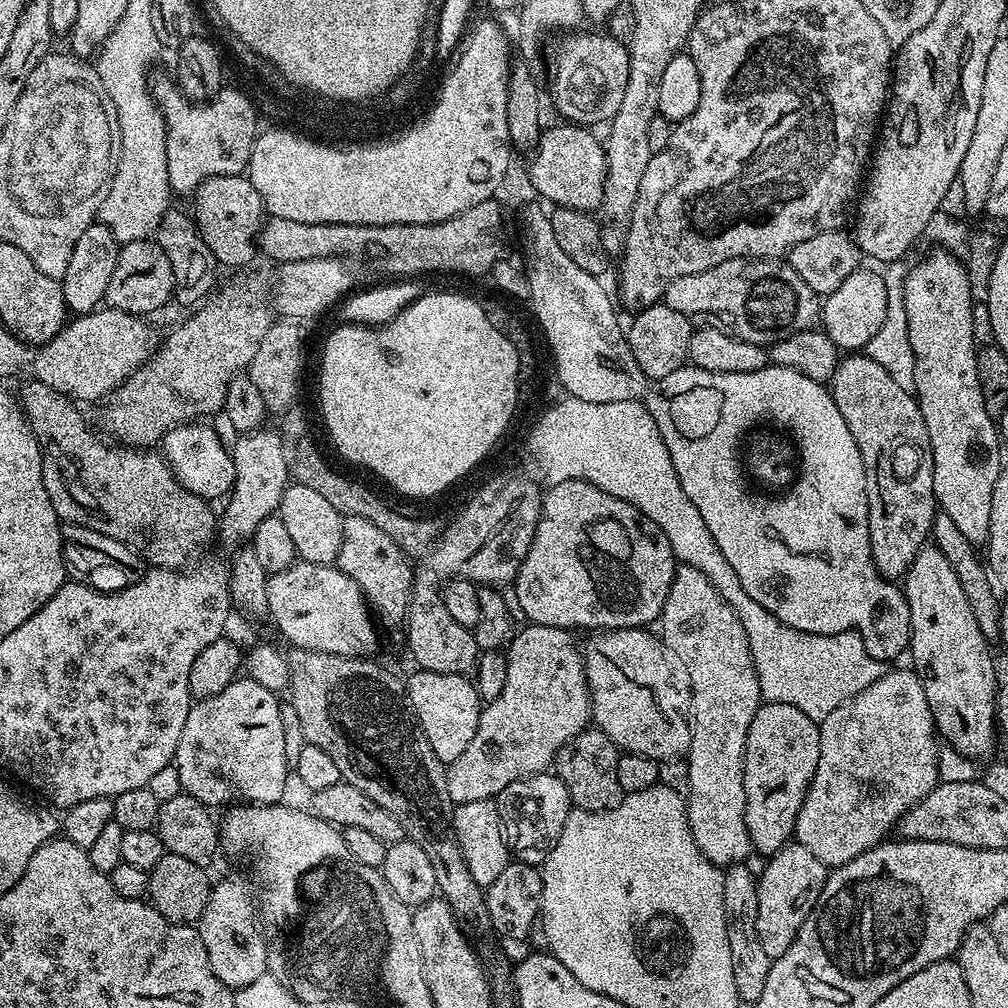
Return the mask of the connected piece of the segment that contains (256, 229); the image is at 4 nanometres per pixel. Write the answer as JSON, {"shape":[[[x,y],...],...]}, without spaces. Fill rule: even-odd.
{"shape":[[[247,175],[206,178],[196,188],[194,199],[196,228],[202,234],[202,242],[210,246],[210,254],[214,254],[217,265],[236,268],[232,270],[247,269],[244,267],[258,256],[260,225],[266,219],[262,198]]]}

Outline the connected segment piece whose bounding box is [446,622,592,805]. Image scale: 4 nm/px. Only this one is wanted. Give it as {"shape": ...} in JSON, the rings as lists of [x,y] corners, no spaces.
{"shape":[[[531,622],[525,623],[523,627],[521,632],[519,629],[513,635],[506,649],[506,687],[502,689],[502,694],[498,694],[498,698],[483,705],[478,730],[470,746],[466,746],[466,750],[462,750],[462,754],[458,754],[458,758],[447,765],[446,790],[453,805],[495,800],[498,793],[510,786],[510,782],[525,780],[528,776],[551,769],[562,746],[589,727],[592,720],[592,694],[588,691],[588,679],[584,673],[584,653],[581,645],[576,645],[572,637],[575,635],[567,628]]]}

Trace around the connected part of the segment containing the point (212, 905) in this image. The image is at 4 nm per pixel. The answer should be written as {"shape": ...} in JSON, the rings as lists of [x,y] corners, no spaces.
{"shape":[[[228,876],[225,880],[217,879],[208,896],[206,910],[202,910],[200,915],[198,931],[202,946],[206,946],[206,958],[210,958],[210,970],[214,970],[216,977],[230,989],[250,986],[250,982],[262,978],[268,972],[269,941],[266,936],[264,941],[259,927],[258,900],[247,878]]]}

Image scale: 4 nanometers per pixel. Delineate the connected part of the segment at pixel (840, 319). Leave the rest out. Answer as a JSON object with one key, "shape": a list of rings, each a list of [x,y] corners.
{"shape":[[[867,266],[857,268],[850,278],[846,278],[846,282],[842,282],[842,286],[838,286],[838,290],[823,297],[820,310],[822,331],[841,350],[867,349],[870,338],[878,334],[878,329],[886,319],[887,297],[886,282],[879,271],[871,272]]]}

